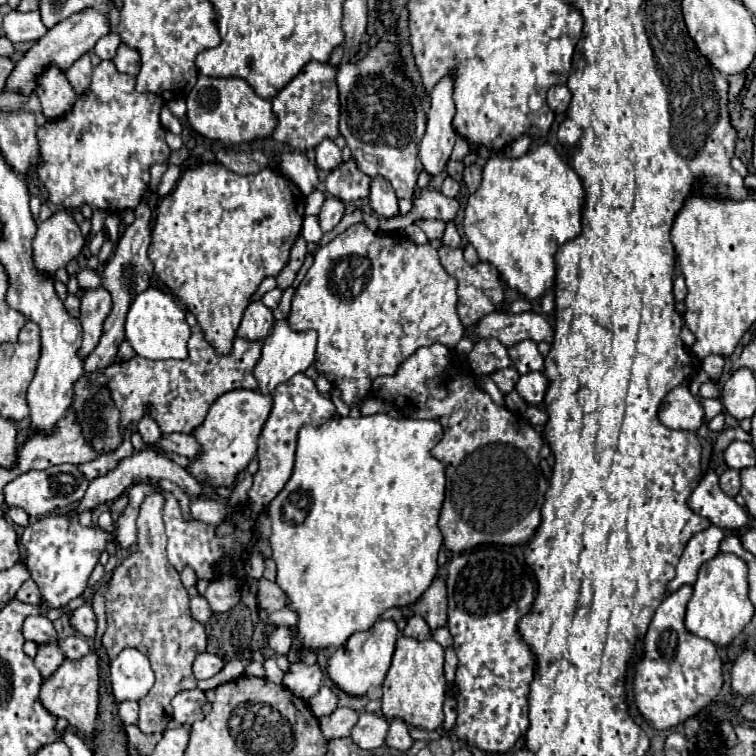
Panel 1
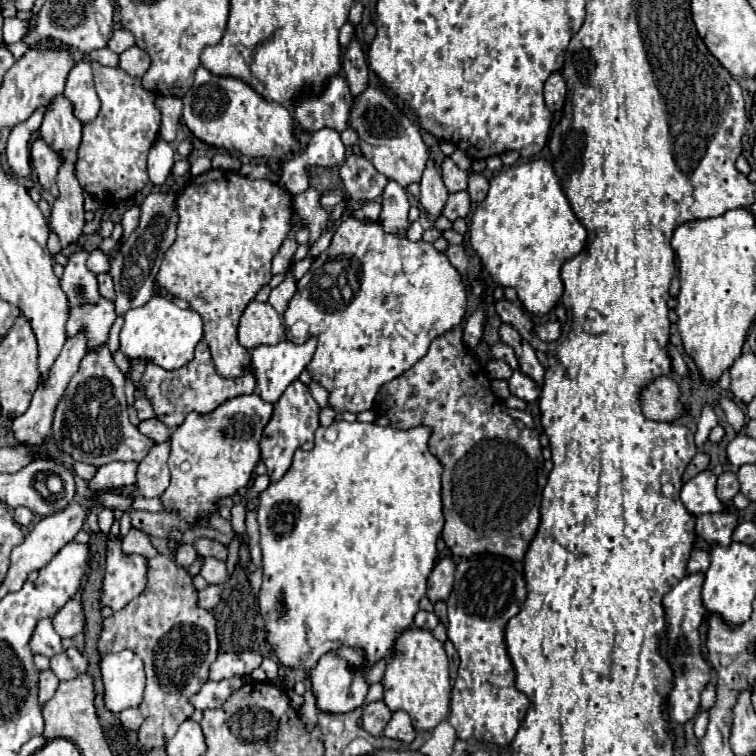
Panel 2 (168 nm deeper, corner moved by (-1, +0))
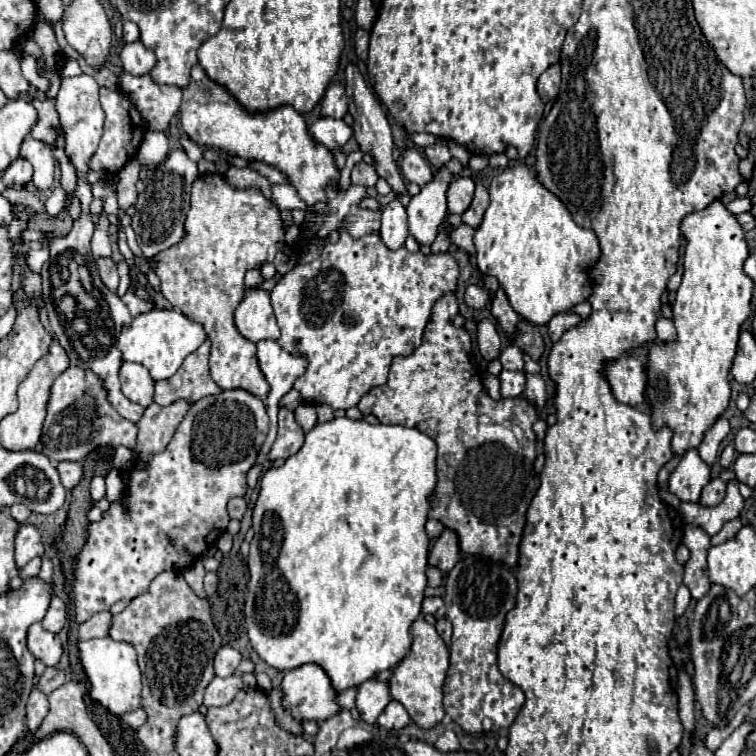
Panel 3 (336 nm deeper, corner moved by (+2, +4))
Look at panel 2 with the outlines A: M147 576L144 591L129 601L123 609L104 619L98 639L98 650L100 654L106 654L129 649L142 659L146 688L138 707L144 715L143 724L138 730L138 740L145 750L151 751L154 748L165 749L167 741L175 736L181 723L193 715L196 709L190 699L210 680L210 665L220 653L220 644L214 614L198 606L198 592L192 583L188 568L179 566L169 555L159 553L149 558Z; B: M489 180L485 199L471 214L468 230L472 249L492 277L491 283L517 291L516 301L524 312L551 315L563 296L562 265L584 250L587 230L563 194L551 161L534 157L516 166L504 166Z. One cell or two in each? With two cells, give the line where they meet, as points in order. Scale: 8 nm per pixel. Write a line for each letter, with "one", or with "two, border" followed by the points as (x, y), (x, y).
A: one
B: one

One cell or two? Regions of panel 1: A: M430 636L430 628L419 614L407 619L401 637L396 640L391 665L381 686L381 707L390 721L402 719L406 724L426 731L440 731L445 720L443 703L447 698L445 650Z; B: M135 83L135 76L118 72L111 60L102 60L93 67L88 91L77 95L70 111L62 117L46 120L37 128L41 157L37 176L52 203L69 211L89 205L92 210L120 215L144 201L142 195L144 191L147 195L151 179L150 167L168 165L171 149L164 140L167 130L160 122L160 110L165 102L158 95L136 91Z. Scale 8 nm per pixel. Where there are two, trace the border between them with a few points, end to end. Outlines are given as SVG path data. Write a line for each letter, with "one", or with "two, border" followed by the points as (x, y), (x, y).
A: two, border (401, 636), (409, 636), (418, 640), (429, 637)
B: one

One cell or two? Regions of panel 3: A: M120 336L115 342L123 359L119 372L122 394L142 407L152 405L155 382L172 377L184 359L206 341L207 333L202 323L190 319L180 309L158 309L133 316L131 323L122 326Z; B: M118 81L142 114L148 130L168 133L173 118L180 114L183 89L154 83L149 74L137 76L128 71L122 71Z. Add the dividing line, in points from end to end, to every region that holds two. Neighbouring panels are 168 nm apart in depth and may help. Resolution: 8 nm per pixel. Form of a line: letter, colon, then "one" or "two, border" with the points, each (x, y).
A: two, border (123, 362), (131, 361), (141, 364), (154, 382)
B: one

